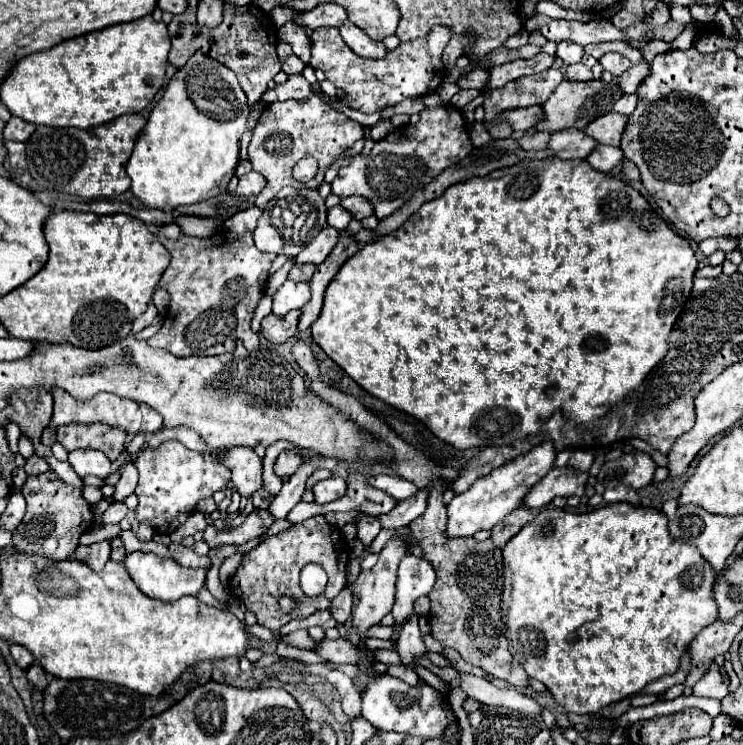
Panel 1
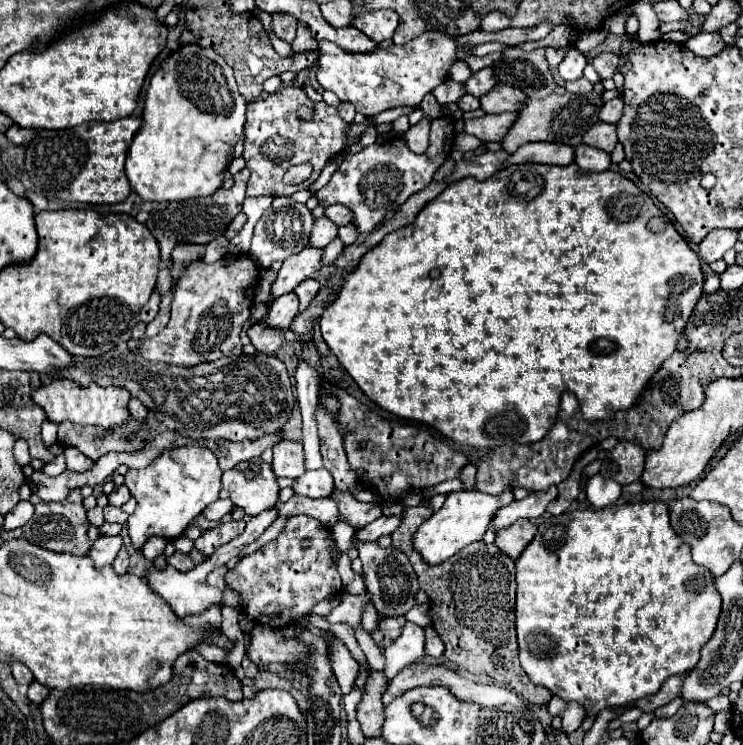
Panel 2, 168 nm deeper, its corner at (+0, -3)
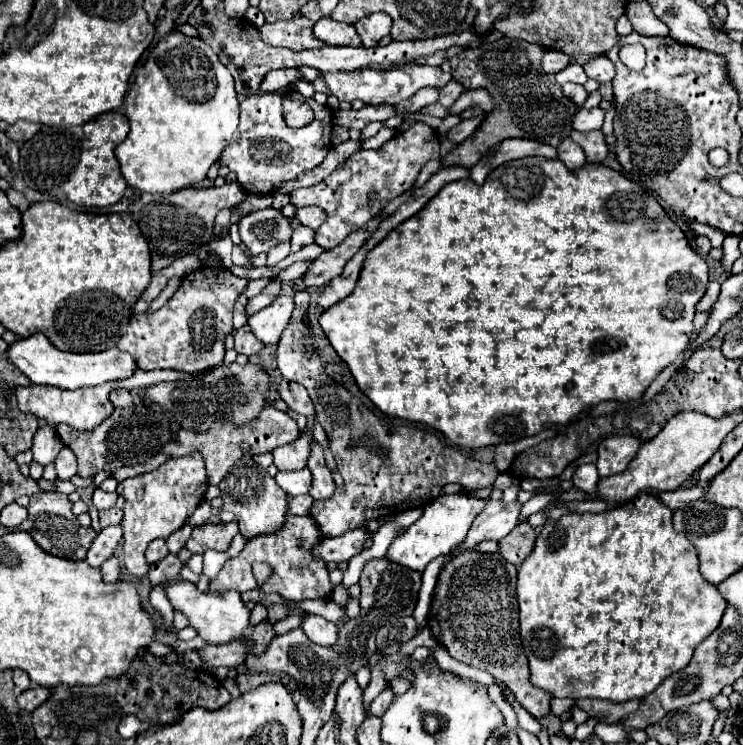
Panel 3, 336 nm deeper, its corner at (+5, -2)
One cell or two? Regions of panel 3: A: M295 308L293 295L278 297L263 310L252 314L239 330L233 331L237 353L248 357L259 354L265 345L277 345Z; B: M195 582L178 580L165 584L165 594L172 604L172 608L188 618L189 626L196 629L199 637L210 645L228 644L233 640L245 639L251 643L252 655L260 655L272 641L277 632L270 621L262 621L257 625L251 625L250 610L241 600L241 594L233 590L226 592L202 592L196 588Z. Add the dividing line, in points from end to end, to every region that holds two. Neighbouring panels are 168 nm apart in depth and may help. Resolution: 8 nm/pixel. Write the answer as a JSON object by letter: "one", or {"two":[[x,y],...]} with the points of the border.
{"A":{"two":[[247,322],[251,331],[265,344]]},"B":"one"}

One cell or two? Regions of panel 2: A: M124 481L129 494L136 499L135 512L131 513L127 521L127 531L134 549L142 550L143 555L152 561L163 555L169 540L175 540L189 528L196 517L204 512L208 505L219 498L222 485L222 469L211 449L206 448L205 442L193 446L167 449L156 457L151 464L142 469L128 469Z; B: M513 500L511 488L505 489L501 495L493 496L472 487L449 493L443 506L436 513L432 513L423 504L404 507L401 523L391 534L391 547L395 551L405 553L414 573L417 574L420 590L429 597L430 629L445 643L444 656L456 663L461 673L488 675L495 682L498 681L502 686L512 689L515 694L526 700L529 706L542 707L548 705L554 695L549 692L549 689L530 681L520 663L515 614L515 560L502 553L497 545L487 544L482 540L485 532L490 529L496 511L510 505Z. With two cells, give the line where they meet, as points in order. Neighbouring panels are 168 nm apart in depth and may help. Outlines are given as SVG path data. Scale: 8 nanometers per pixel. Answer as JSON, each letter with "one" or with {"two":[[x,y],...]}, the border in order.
{"A":{"two":[[168,540],[163,536],[151,536],[144,543],[142,549]]},"B":{"two":[[432,513],[411,536],[416,552],[429,564],[439,564],[469,543],[481,540]]}}

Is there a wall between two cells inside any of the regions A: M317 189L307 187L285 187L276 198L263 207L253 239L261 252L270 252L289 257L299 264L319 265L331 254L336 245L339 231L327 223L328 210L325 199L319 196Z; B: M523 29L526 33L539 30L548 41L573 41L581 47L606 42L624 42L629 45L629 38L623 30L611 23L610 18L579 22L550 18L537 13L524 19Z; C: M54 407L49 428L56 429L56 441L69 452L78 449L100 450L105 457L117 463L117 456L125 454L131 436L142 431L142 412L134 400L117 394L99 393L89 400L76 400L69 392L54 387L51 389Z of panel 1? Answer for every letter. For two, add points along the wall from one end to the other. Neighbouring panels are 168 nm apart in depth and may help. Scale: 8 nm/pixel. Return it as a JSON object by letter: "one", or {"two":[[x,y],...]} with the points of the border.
{"A":{"two":[[327,225],[310,241],[292,259]]},"B":"one","C":{"two":[[56,429],[66,423],[86,424],[100,422],[121,427],[130,436]]}}

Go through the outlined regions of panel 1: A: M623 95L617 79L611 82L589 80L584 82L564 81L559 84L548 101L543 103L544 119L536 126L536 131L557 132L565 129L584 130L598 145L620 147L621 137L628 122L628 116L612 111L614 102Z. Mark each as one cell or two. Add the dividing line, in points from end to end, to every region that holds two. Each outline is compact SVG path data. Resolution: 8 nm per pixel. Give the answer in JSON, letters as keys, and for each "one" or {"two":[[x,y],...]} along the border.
{"A":{"two":[[611,111],[593,119],[584,129]]}}

